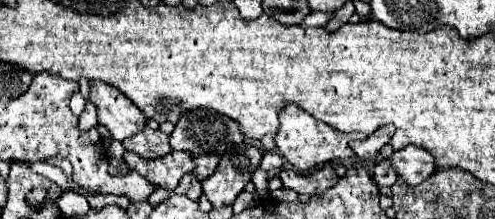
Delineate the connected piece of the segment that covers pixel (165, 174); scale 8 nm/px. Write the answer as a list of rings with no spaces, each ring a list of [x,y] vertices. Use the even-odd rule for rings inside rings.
[[[172,151],[166,157],[158,157],[154,161],[146,161],[134,153],[124,153],[124,161],[132,171],[140,173],[162,189],[176,189],[182,175],[194,171],[196,167],[194,157],[188,151]]]

